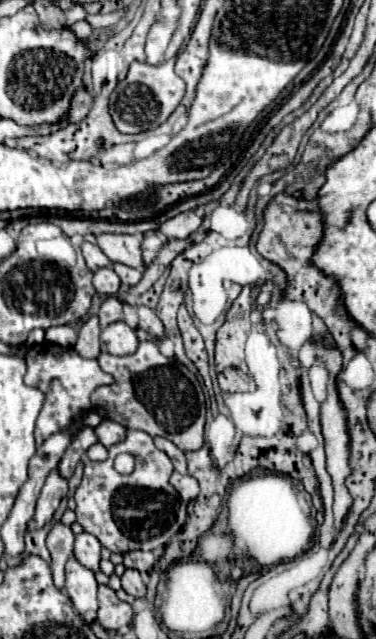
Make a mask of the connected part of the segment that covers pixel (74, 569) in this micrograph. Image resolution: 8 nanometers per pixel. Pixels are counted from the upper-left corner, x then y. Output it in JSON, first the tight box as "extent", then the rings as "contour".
{"extent":[66,558,98,616],"contour":[[[76,558],[66,562],[66,590],[80,616],[88,610],[98,610],[98,584],[94,572],[84,568]]]}

